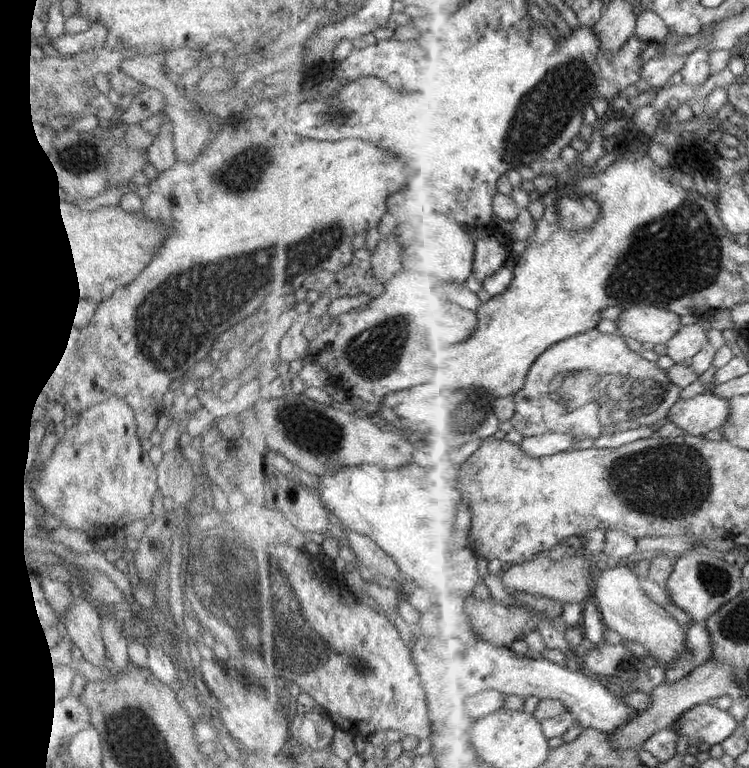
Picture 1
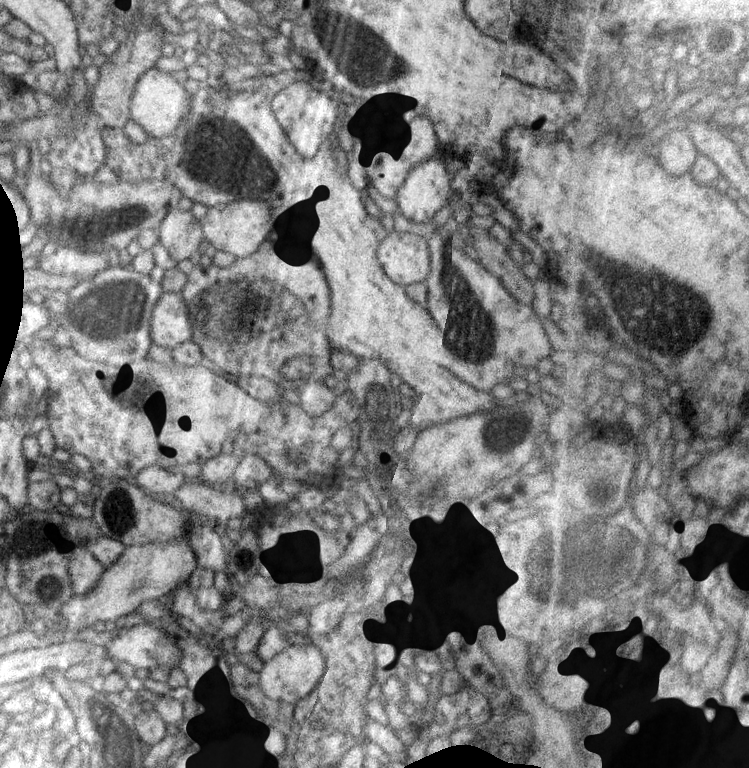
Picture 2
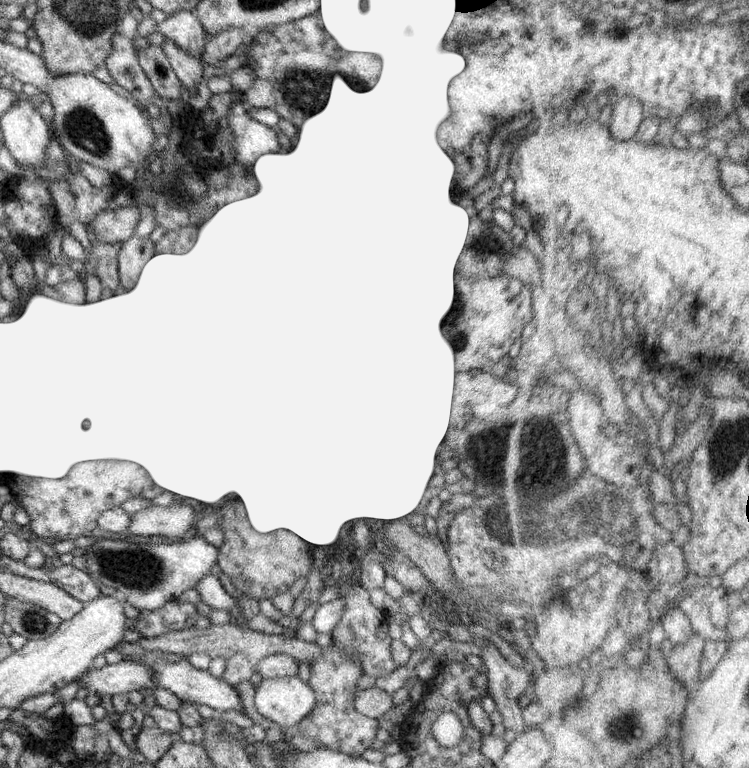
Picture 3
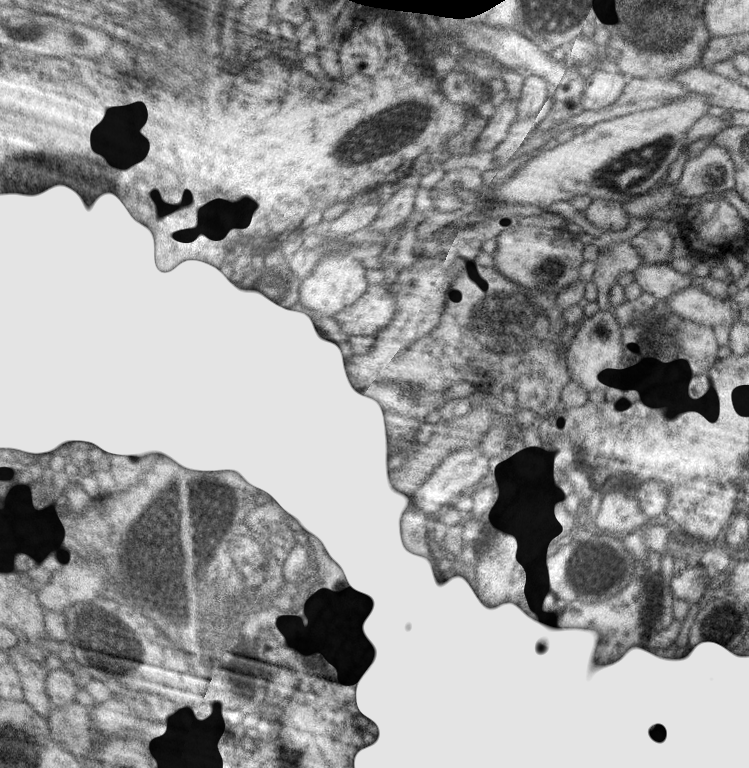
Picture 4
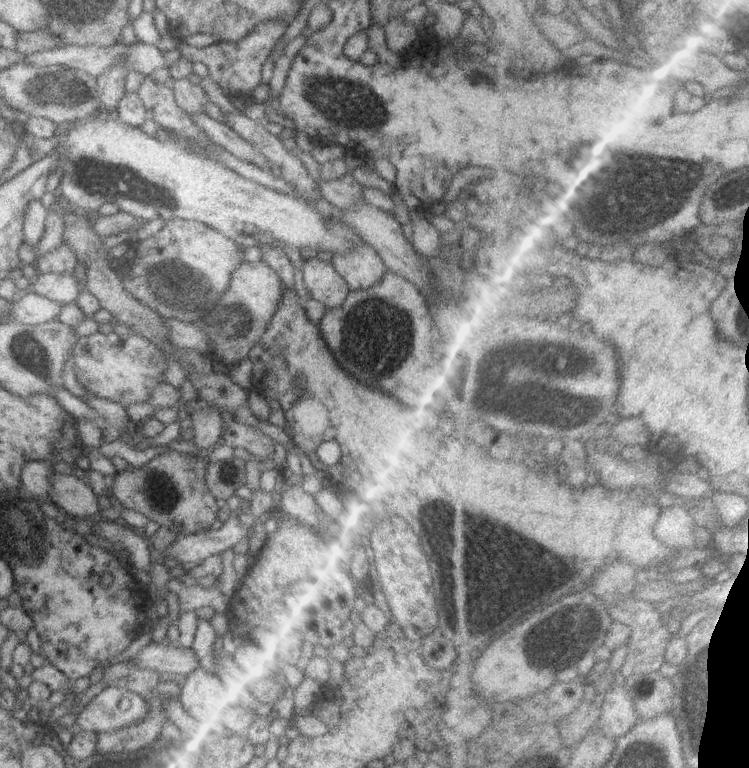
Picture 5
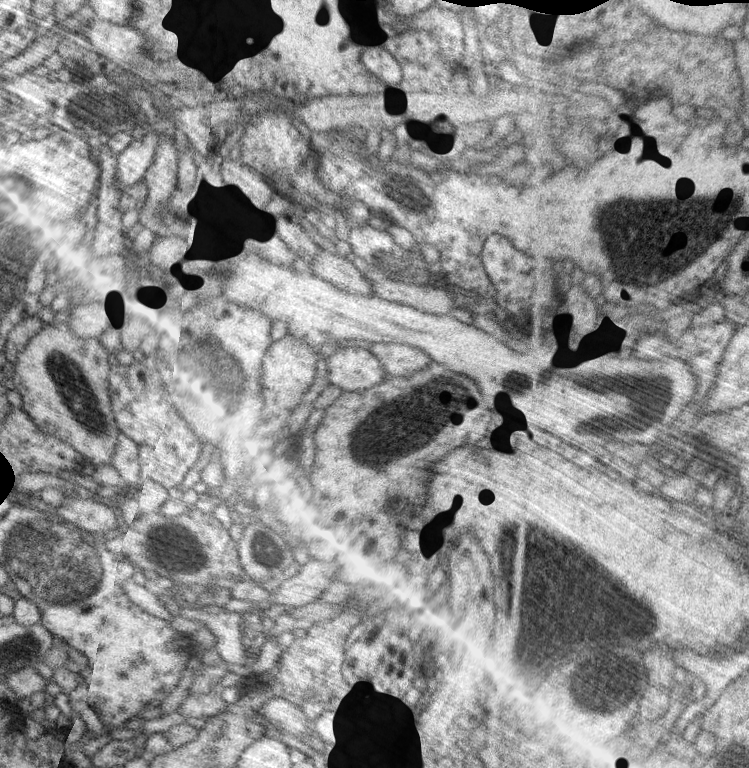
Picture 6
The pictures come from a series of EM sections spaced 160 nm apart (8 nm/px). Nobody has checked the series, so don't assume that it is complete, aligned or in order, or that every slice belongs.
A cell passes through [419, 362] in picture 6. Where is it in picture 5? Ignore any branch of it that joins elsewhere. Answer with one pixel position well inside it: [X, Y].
[362, 267]

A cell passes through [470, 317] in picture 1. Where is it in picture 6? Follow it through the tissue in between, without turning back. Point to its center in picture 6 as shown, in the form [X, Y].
[352, 370]

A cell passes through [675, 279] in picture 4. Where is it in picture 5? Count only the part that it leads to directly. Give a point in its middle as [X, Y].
[61, 289]

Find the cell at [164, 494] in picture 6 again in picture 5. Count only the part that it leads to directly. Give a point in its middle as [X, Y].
[117, 417]

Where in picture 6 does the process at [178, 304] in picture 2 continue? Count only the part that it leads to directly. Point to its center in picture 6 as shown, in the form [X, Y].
[150, 407]

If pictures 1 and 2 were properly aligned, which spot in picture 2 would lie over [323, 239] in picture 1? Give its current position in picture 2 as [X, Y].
[533, 218]

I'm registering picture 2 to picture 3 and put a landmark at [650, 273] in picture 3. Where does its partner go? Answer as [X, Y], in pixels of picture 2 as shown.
[689, 347]

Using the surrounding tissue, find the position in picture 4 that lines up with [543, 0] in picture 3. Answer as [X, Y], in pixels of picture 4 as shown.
[204, 56]

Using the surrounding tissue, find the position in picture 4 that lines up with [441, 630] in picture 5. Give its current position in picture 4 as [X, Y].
[212, 631]

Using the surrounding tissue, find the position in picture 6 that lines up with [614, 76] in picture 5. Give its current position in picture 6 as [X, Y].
[653, 130]

